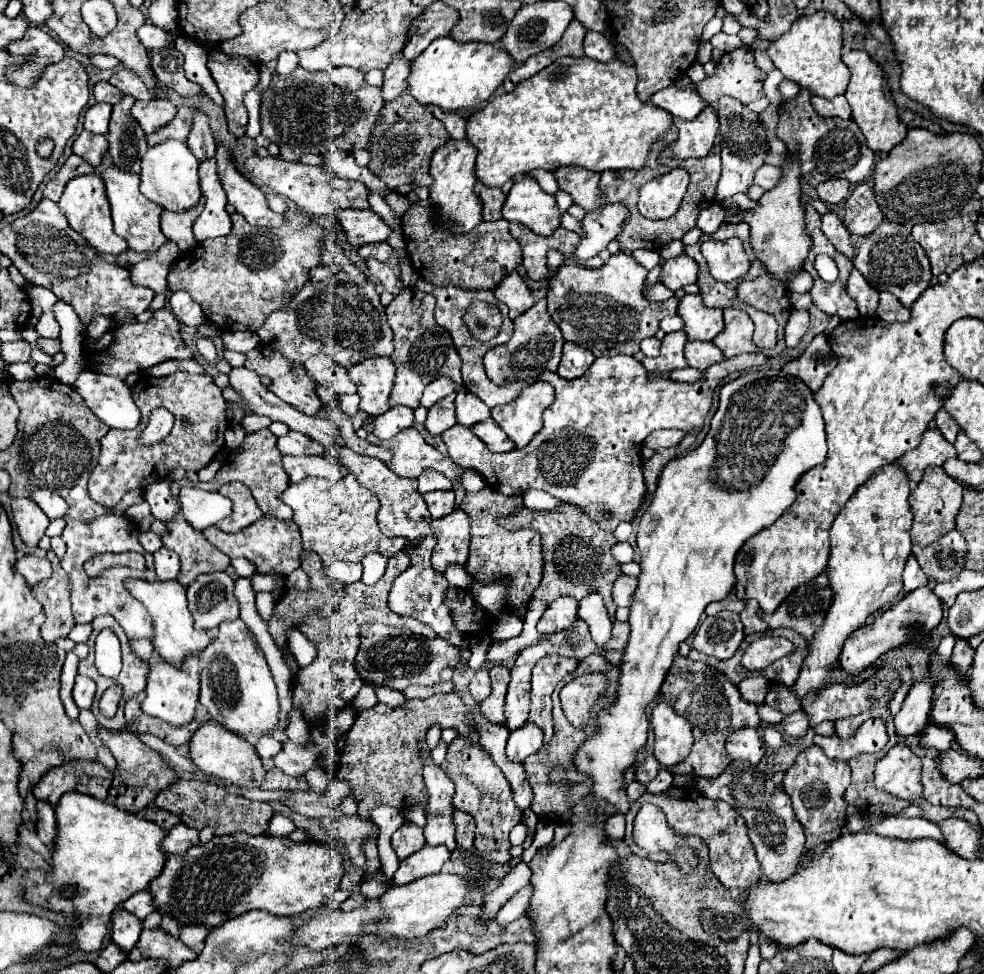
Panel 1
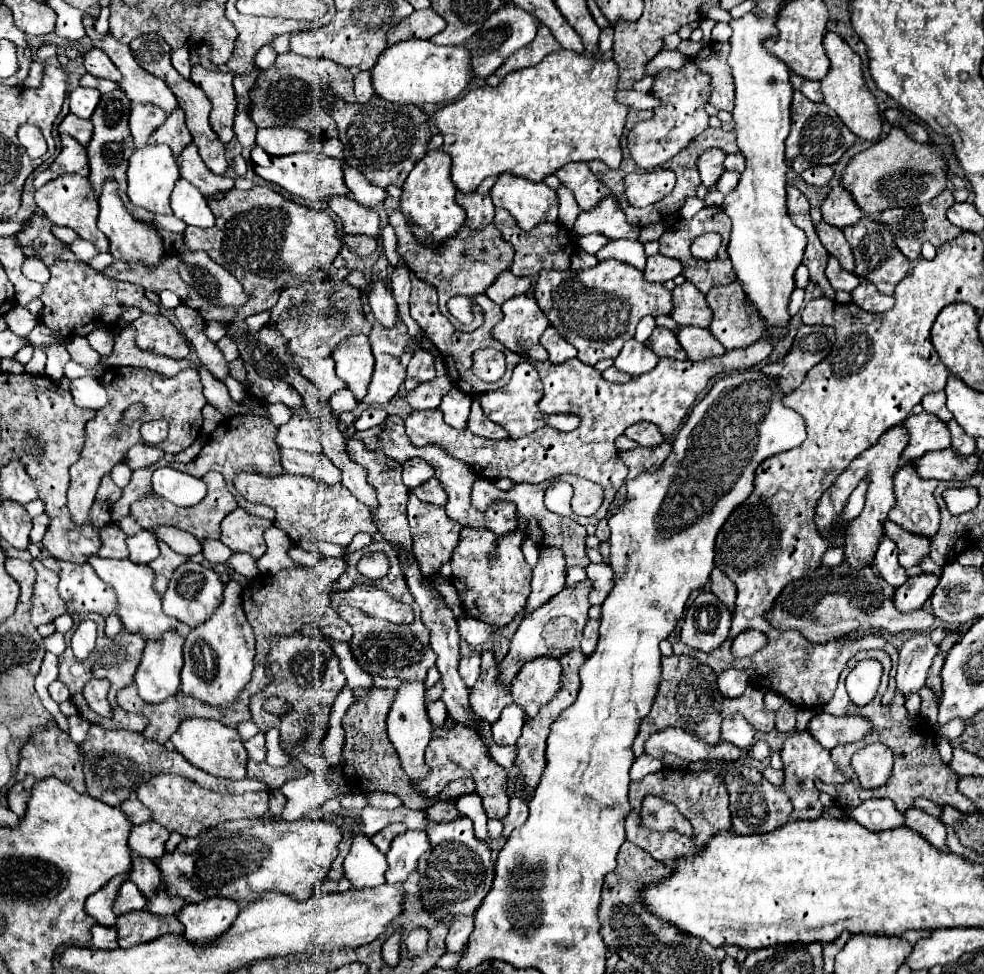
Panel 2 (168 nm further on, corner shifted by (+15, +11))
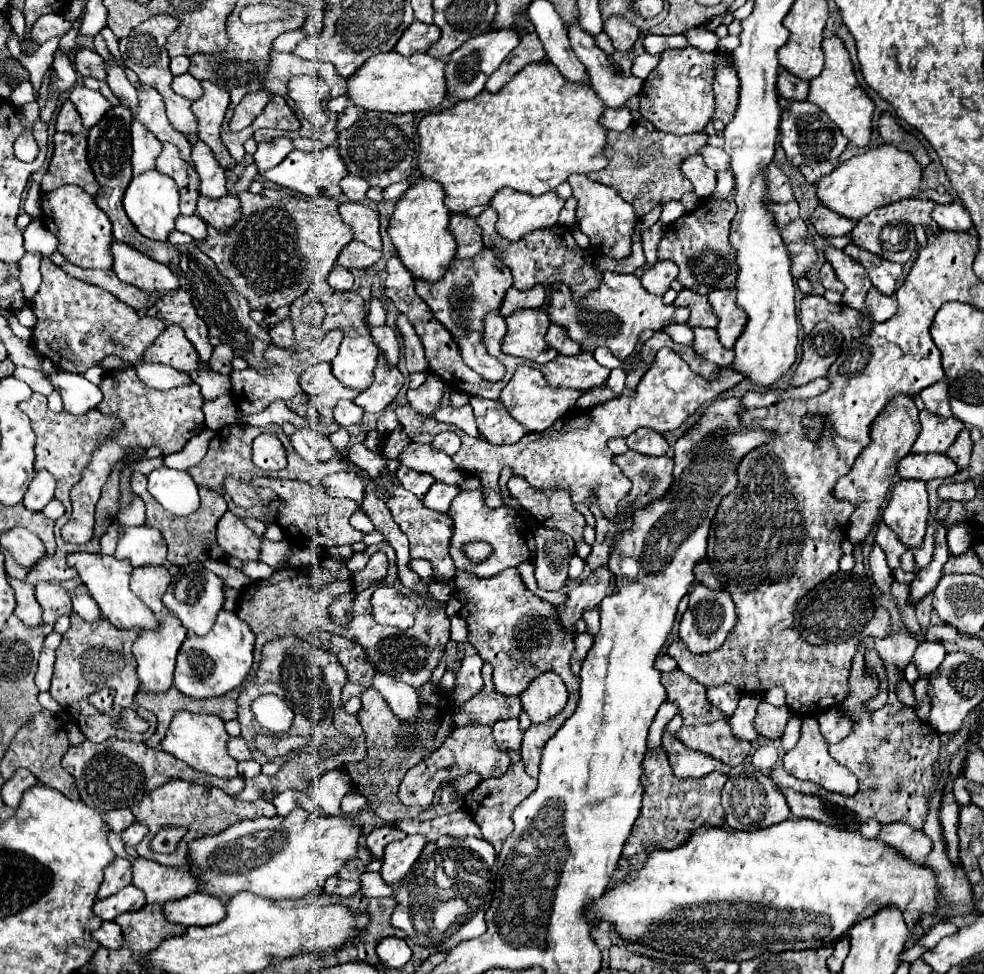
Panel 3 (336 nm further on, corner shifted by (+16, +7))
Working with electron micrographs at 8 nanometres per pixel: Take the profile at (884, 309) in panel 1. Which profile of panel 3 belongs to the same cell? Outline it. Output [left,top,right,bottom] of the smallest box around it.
[866,287,898,323]

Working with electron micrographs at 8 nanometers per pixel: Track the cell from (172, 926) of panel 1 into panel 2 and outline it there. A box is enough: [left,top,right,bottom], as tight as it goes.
[131,855,161,901]

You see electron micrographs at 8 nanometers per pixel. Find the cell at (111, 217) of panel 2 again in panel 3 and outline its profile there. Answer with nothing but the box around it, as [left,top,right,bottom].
[112,241,180,293]

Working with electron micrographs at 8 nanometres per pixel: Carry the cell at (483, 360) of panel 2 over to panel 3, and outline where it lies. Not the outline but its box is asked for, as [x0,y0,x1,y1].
[416,249,510,381]

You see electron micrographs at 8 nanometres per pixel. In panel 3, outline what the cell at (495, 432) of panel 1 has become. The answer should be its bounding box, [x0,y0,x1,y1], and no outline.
[470,397,528,445]

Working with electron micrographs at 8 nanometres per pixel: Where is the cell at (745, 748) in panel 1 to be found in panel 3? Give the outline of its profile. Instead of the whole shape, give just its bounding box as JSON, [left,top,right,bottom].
[730,695,762,741]

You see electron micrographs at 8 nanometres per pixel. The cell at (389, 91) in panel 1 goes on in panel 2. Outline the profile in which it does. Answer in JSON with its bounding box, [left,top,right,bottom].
[355,71,373,103]

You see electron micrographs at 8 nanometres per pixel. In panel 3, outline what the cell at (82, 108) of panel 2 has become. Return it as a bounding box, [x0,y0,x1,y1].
[70,85,112,129]

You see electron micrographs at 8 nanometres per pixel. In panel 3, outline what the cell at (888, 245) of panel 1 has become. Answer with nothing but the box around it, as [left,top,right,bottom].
[844,243,902,295]

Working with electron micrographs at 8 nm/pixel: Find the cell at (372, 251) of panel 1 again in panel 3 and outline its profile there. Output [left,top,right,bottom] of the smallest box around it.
[338,241,382,269]

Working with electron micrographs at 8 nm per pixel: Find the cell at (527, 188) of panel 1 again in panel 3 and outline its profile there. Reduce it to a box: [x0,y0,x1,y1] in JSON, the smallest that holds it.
[492,189,564,241]

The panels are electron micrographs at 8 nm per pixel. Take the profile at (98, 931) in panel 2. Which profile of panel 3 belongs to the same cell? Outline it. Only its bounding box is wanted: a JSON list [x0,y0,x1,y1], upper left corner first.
[92,921,124,949]

